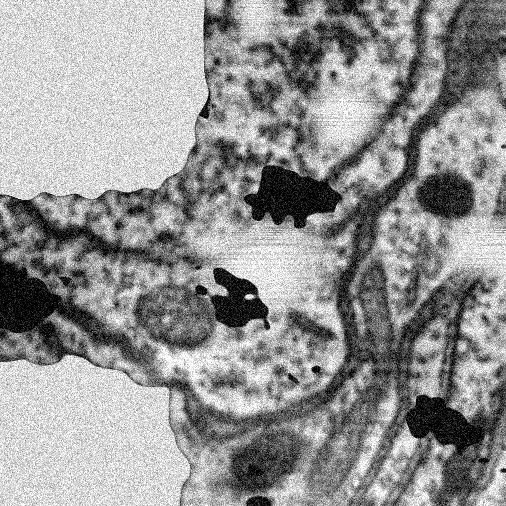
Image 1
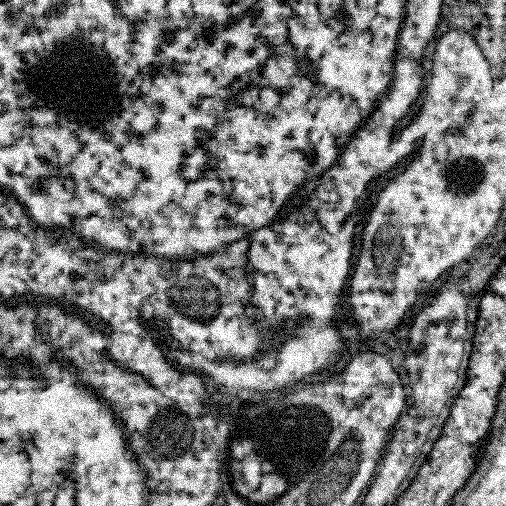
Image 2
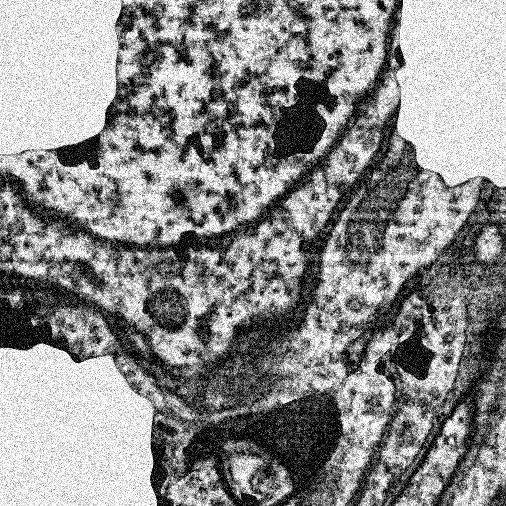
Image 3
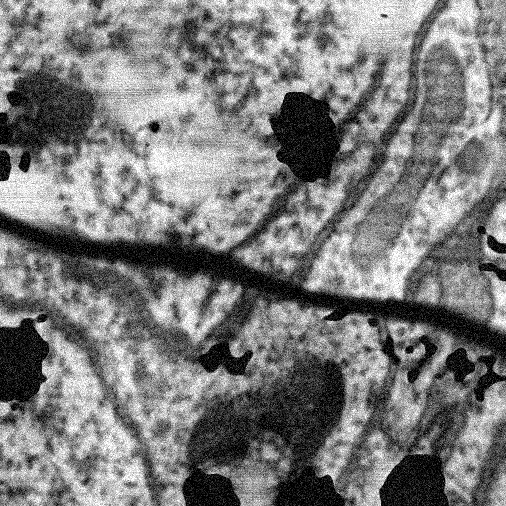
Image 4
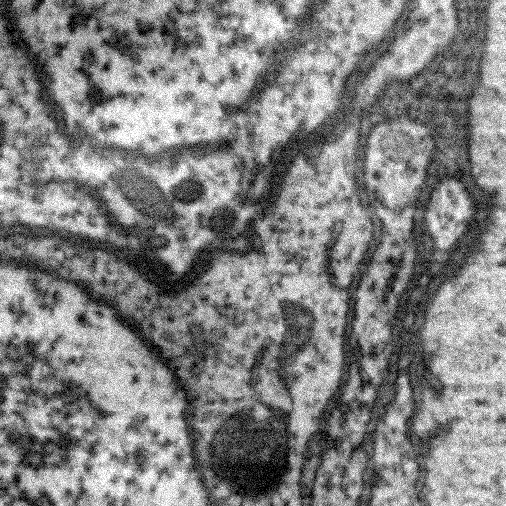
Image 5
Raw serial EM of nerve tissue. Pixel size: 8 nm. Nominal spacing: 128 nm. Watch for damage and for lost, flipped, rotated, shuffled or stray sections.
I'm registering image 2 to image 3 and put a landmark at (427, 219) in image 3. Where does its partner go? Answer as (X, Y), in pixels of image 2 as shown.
(456, 199)

